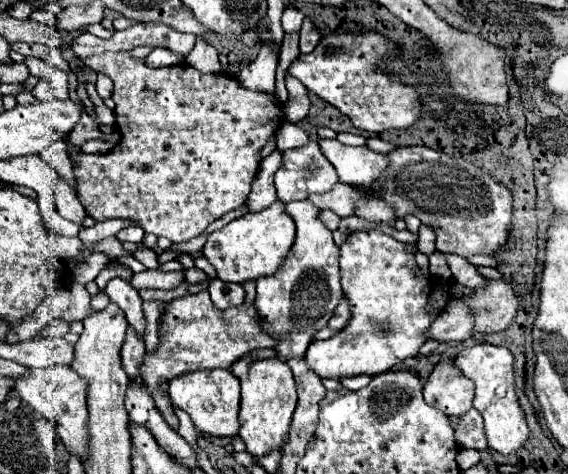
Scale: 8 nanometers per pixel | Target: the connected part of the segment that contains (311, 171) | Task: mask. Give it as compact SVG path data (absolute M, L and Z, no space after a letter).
M318 142L286 150L282 166L276 170L278 198L284 202L306 200L310 194L328 192L336 182L336 170L320 152Z

